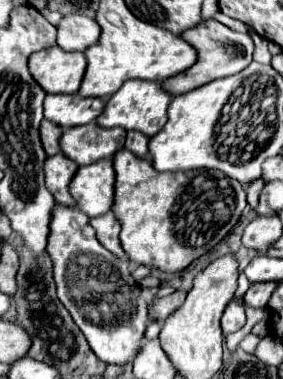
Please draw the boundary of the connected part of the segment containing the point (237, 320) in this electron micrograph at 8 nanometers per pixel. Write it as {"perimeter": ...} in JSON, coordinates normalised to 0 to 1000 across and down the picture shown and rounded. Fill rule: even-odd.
{"perimeter":[[[823,792],[823,797],[802,807],[802,818],[795,818],[788,839],[781,839],[788,881],[837,876],[845,865],[859,865],[859,855],[866,855],[866,813],[859,813],[837,792]]]}

